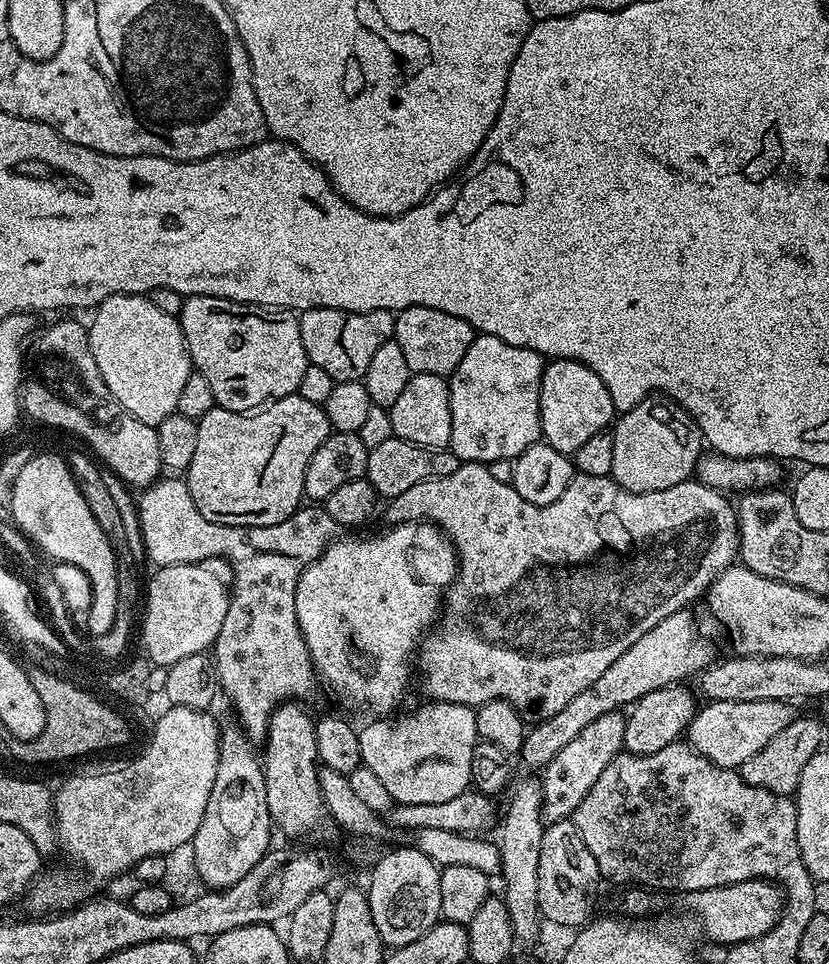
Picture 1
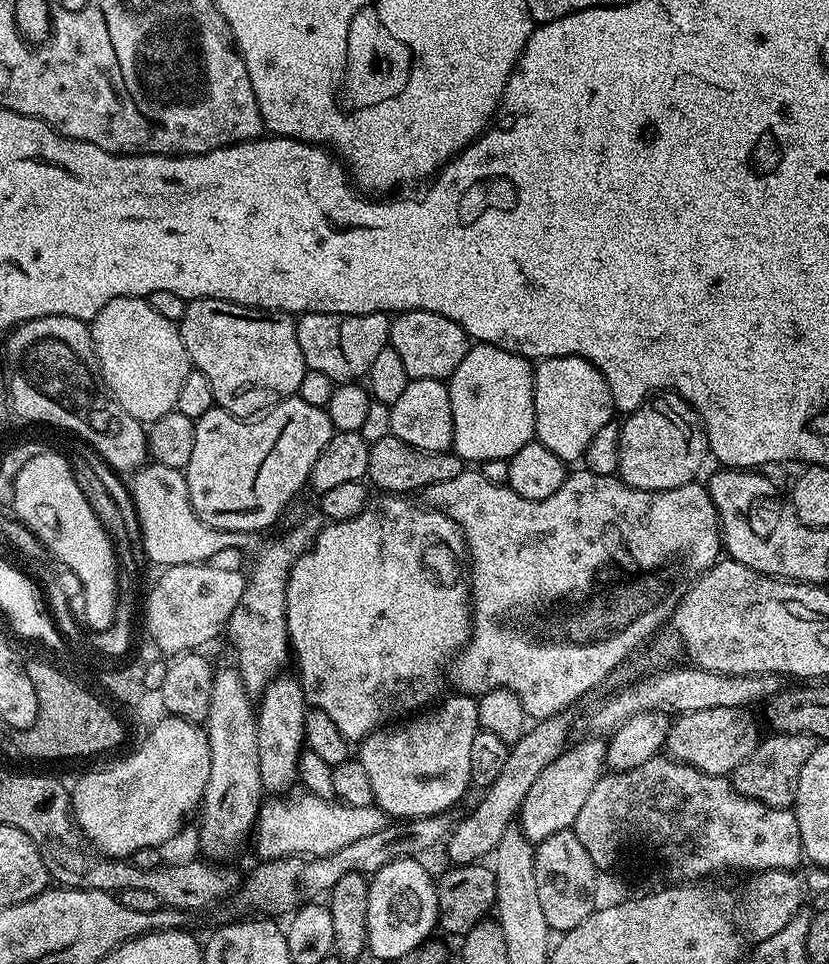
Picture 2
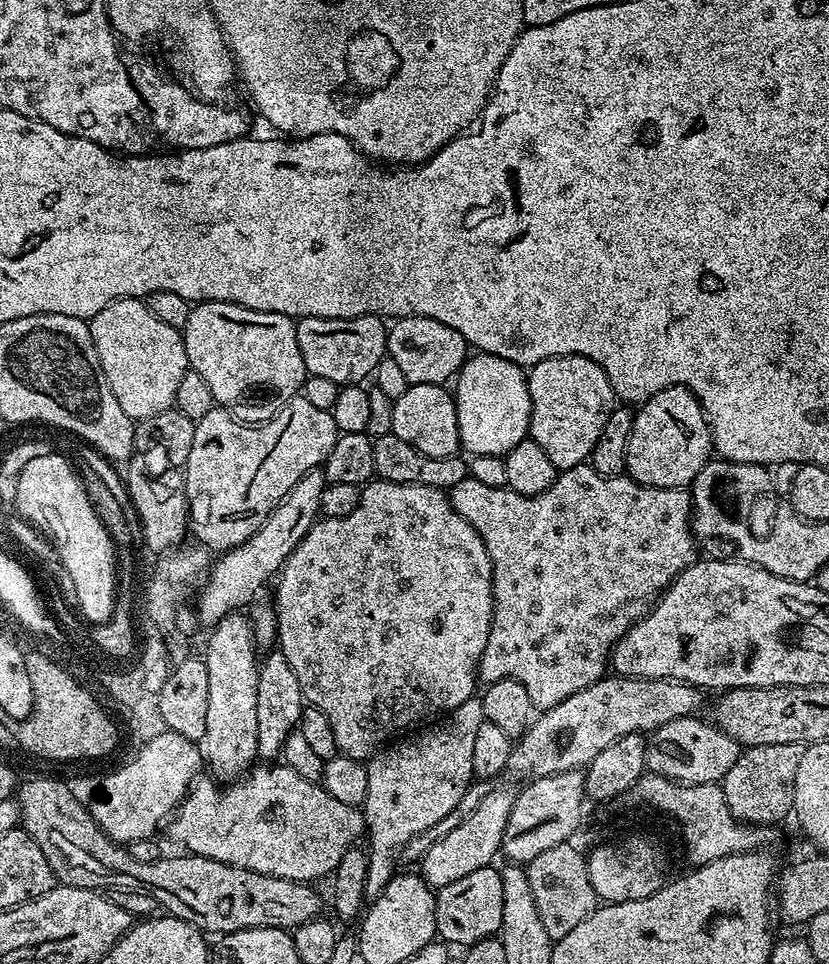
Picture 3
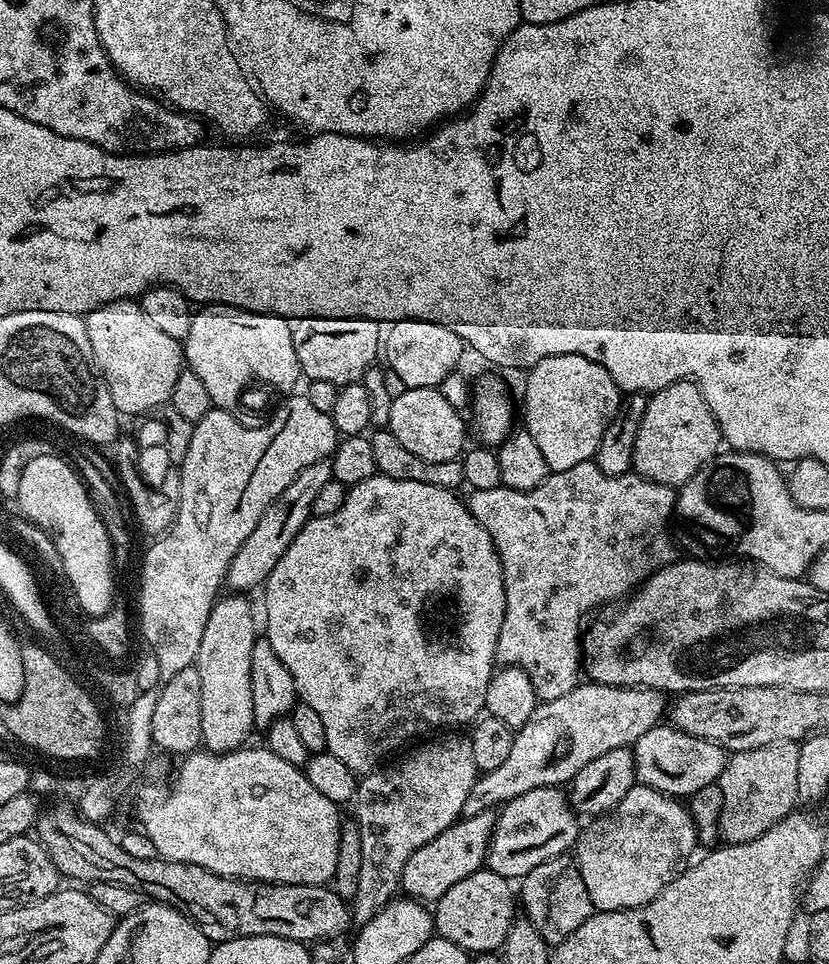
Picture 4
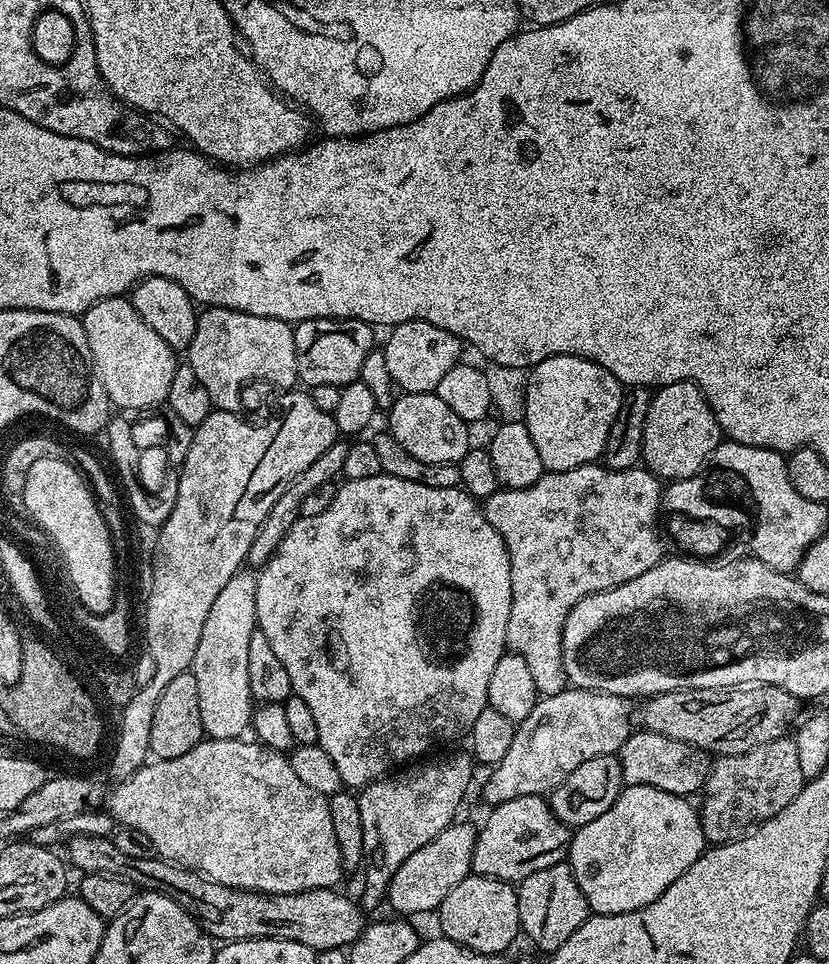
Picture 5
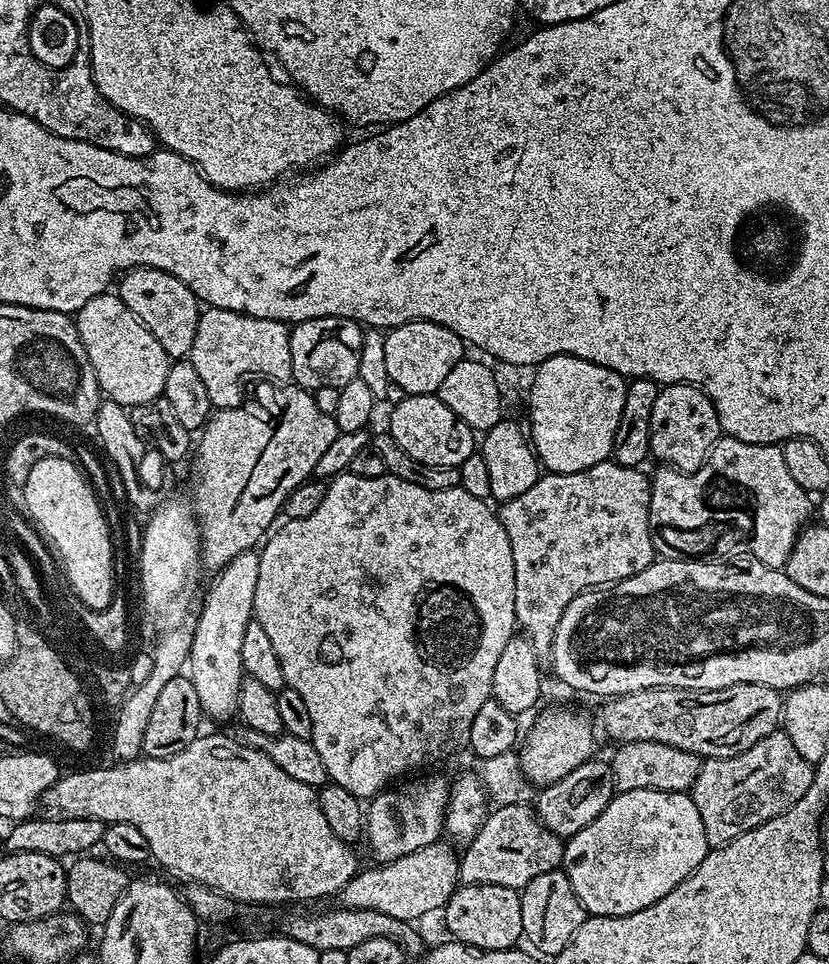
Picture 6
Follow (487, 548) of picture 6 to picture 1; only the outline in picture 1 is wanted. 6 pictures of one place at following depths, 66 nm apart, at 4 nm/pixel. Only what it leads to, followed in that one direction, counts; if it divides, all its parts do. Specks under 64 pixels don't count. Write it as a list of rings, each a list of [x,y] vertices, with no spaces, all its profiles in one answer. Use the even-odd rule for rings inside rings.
[[[405,522],[403,524],[392,524],[385,532],[376,532],[373,536],[360,536],[364,534],[344,534],[333,539],[332,543],[324,549],[318,559],[312,564],[307,564],[304,573],[298,578],[298,586],[294,594],[294,610],[298,616],[298,626],[302,630],[302,638],[306,642],[306,650],[312,659],[312,666],[321,681],[328,683],[328,688],[340,700],[353,704],[360,712],[373,712],[376,718],[387,717],[395,713],[404,691],[408,688],[408,679],[414,676],[414,657],[417,655],[421,640],[433,627],[438,613],[442,608],[442,597],[452,585],[458,571],[456,548],[452,541],[430,522]]]

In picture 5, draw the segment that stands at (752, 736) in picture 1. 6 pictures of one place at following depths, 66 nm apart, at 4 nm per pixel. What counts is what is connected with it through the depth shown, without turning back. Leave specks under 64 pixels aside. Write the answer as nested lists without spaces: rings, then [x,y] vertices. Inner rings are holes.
[[[647,730],[633,731],[618,753],[625,785],[641,784],[654,786],[658,790],[666,790],[670,794],[691,797],[692,792],[699,793],[703,789],[710,767],[710,756],[686,742],[678,742],[674,738],[666,738],[666,734],[654,734]]]

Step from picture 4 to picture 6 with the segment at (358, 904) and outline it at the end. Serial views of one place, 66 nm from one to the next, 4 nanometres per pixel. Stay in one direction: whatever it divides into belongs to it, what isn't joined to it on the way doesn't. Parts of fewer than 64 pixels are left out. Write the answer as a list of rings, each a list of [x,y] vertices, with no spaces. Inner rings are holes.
[[[414,782],[402,787],[394,786],[384,789],[374,796],[367,805],[365,813],[365,837],[371,846],[375,863],[389,864],[406,854],[420,850],[426,845],[439,841],[439,834],[444,830],[444,818],[449,802],[449,785],[416,784]]]

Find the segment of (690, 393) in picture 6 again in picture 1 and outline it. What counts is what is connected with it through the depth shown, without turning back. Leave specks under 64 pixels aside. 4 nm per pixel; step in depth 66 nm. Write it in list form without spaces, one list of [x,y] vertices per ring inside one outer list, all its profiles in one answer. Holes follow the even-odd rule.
[[[646,398],[630,411],[619,413],[611,434],[614,442],[611,478],[628,492],[670,490],[670,486],[678,486],[695,473],[696,463],[706,448],[700,428],[687,410],[667,398]]]

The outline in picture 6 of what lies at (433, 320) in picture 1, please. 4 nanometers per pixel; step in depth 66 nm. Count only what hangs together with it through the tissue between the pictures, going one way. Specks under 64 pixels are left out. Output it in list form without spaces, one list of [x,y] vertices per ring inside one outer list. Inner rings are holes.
[[[411,320],[399,324],[385,335],[386,374],[389,381],[401,389],[404,396],[431,396],[439,393],[448,375],[455,373],[460,360],[465,359],[466,345],[454,330],[438,326],[429,320]]]

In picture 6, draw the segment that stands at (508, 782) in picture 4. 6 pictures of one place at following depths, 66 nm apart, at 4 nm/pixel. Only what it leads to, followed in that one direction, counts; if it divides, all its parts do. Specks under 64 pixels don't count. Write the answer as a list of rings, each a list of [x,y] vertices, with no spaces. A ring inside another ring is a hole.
[[[552,708],[539,712],[535,713],[536,721],[529,726],[528,733],[523,733],[518,753],[521,772],[529,783],[533,786],[547,786],[566,778],[570,770],[578,770],[578,766],[593,759],[597,729],[594,724],[592,729],[584,712],[555,712]]]

